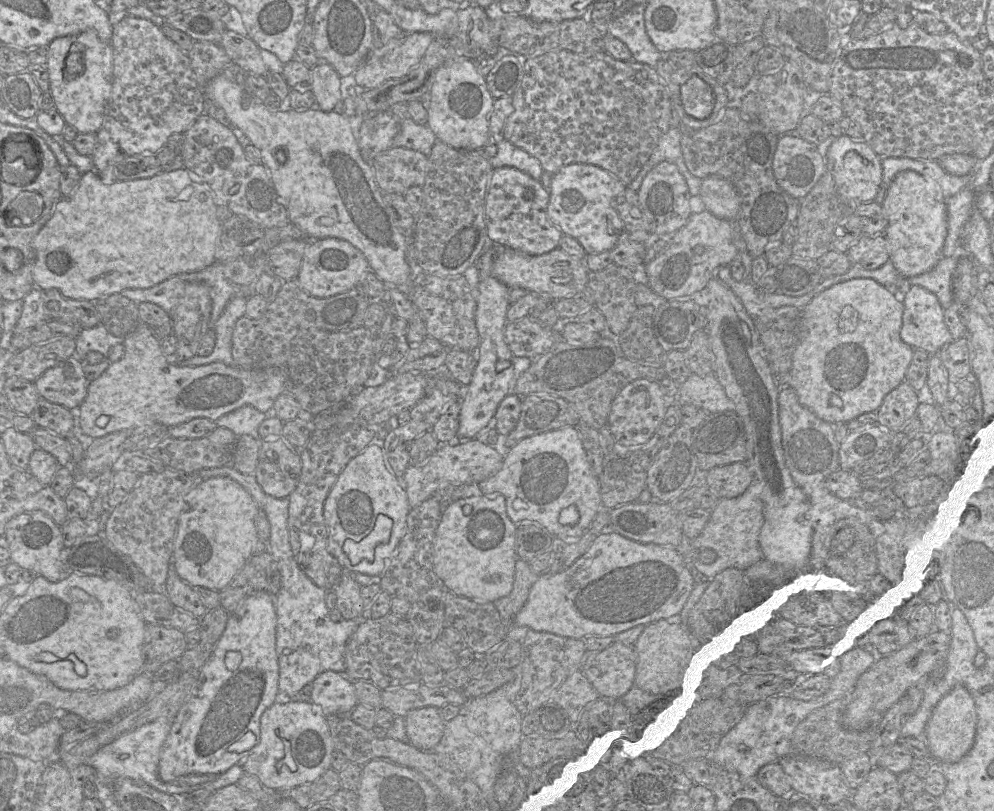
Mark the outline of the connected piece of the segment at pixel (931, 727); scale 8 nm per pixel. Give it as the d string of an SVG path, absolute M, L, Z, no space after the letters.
M956 686L934 708L924 731L924 742L930 754L943 762L955 763L972 748L977 724L974 700L963 686Z

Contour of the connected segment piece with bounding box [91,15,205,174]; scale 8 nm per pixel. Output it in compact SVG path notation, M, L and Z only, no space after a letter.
M126 16L113 27L113 35L111 38L111 46L113 49L113 82L111 96L104 114L104 120L100 129L96 132L97 140L92 161L94 170L98 174L105 170L105 164L112 156L115 158L118 154L134 155L143 152L151 152L156 154L163 146L166 145L167 139L174 133L184 133L196 119L205 112L205 97L199 89L195 73L192 69L190 59L186 52L183 52L177 44L167 38L162 30L149 20L134 16Z

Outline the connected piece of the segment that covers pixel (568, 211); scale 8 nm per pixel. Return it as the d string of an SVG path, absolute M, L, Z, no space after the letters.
M571 163L563 166L553 176L550 186L548 216L563 235L575 238L586 254L611 252L624 232L624 225L613 207L613 199L627 185L607 170L588 163Z

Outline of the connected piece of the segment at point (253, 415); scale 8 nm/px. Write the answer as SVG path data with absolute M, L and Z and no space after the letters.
M245 405L221 416L214 422L219 427L230 429L237 437L249 435L260 440L258 429L266 416L267 414L255 407Z

